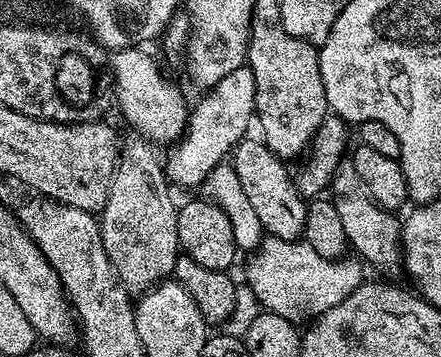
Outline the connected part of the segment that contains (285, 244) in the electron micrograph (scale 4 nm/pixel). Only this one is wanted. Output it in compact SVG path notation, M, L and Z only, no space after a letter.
M265 237L262 238L257 250L248 256L249 268L246 269L244 278L254 290L255 297L264 310L274 311L279 313L279 317L288 319L298 317L297 315L303 314L304 311L310 311L310 316L316 317L321 312L339 305L339 301L351 297L351 293L355 293L355 289L359 289L359 285L363 281L362 264L356 258L353 258L354 260L349 258L328 259L321 257L307 242Z

